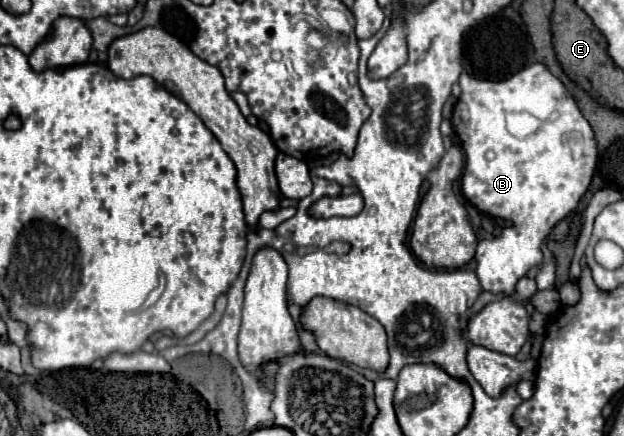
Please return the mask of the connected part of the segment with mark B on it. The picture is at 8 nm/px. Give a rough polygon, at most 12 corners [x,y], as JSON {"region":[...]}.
{"region":[[541,63],[463,71],[461,191],[511,221],[479,241],[513,295],[577,207],[597,141]]}

